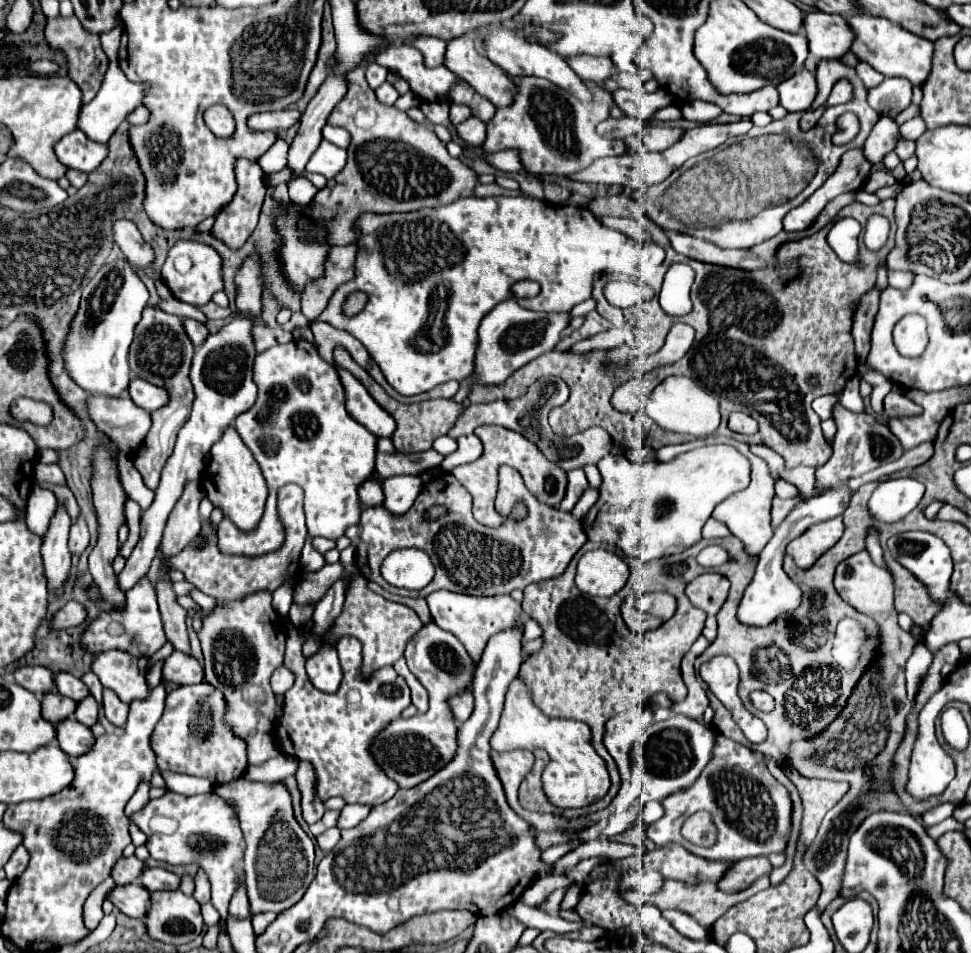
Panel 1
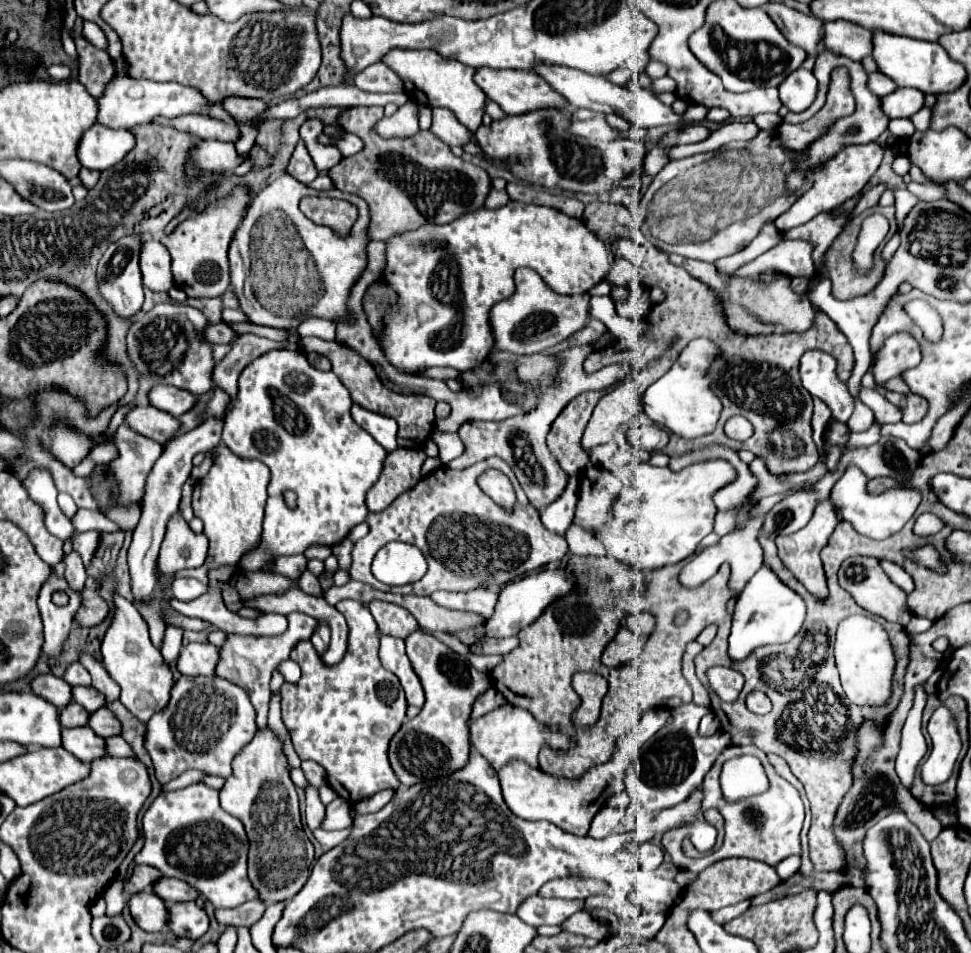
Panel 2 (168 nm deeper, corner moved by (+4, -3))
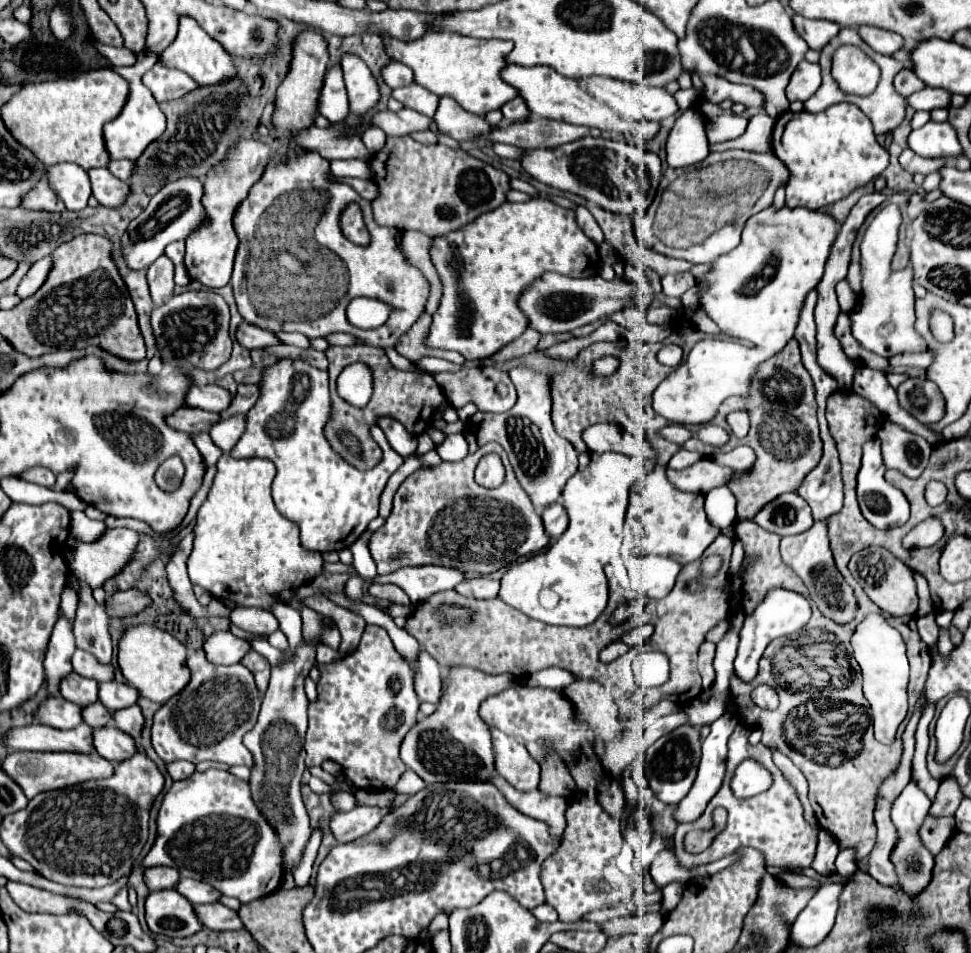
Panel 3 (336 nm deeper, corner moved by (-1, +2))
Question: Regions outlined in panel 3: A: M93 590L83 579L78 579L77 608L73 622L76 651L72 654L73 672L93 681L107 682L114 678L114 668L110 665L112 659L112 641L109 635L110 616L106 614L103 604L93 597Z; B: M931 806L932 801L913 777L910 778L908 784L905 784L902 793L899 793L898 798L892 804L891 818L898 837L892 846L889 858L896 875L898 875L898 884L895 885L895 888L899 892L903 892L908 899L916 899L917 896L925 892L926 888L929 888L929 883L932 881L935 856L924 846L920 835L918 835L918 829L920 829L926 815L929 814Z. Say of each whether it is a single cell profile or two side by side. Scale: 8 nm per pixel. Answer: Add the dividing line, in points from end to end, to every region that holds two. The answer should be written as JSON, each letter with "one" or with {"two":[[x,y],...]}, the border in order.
{"A":{"two":[[76,648],[89,652],[100,663],[109,664]]},"B":"one"}

